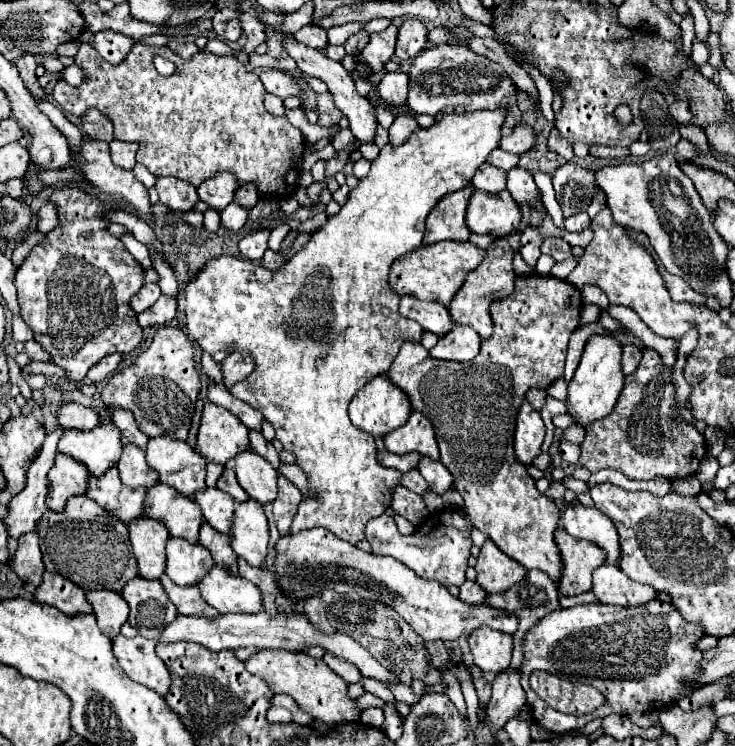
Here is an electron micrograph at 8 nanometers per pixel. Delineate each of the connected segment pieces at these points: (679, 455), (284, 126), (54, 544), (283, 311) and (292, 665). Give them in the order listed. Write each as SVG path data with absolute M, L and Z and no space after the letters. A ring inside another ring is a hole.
M646 348L636 372L626 376L624 390L612 416L586 426L586 438L580 448L580 466L588 468L590 472L614 468L634 480L652 480L656 476L686 478L698 470L698 464L706 454L706 440L678 414L674 402L672 368L666 368L660 362L656 350ZM634 416L640 416L638 430Z
M82 42L76 54L78 66L84 68L86 80L80 88L72 88L68 82L58 80L52 96L60 108L82 116L82 112L90 106L96 106L112 120L114 138L136 142L136 162L144 164L154 176L172 176L192 184L202 184L204 180L216 176L218 172L232 172L240 186L254 184L258 188L260 198L282 200L292 196L298 188L298 178L302 172L304 158L304 136L298 128L294 128L286 116L276 118L264 108L264 84L254 72L248 72L246 66L234 56L216 56L210 52L200 52L192 60L182 60L168 46L148 46L134 44L130 54L120 64L106 62L92 44ZM154 56L164 56L176 64L176 72L172 76L160 76L152 64Z
M72 496L64 512L46 510L36 532L40 534L46 570L72 580L86 592L100 588L120 592L128 580L138 576L138 564L132 554L126 524L110 512L104 512L104 508L94 504L88 496Z
M498 108L498 110L482 110L482 112L466 112L462 116L456 116L456 114L450 114L446 118L442 118L440 122L436 122L432 128L420 128L418 132L414 132L410 136L408 142L404 142L400 148L392 148L390 144L386 148L380 150L380 156L372 162L372 170L366 178L362 178L358 182L358 186L354 190L350 190L350 196L348 196L348 202L342 206L342 210L336 214L336 216L330 216L328 222L312 234L312 238L308 240L308 244L296 252L288 262L284 262L278 270L268 270L264 268L262 264L254 264L250 260L242 260L242 258L234 258L234 256L218 256L218 258L212 258L206 262L206 266L202 270L196 272L196 276L184 284L184 296L186 296L186 320L188 320L188 330L190 330L190 336L202 346L204 352L218 352L222 348L228 348L232 346L234 352L244 352L248 356L254 358L254 372L248 374L248 378L244 378L242 382L234 384L230 388L230 394L238 400L244 400L246 404L250 404L252 408L256 408L258 412L264 414L266 420L272 422L272 426L276 428L276 438L282 442L284 450L292 452L296 456L296 464L304 470L306 478L308 478L308 486L312 488L314 496L304 496L300 506L298 506L298 512L292 520L292 528L290 528L290 534L298 534L306 528L314 528L314 526L322 526L322 528L328 528L330 532L334 532L338 538L342 540L348 540L350 544L358 546L362 540L364 540L364 528L366 528L366 522L370 518L376 518L380 514L384 514L388 508L390 508L390 502L392 502L392 492L394 488L400 484L400 478L402 478L402 472L396 470L396 468L386 468L382 464L378 464L376 460L376 444L374 444L374 438L368 436L366 432L360 432L358 428L352 426L350 418L348 418L348 404L350 400L354 398L354 394L364 388L372 378L380 376L380 374L386 374L392 360L396 358L400 346L406 342L406 340L420 340L422 338L422 328L420 324L416 324L414 320L408 320L404 318L400 312L398 312L398 302L400 302L400 296L390 288L390 266L402 258L404 254L416 250L420 244L422 244L422 236L424 236L424 222L426 222L426 216L428 212L434 208L434 204L444 196L444 194L450 194L450 192L456 192L460 190L462 186L466 186L474 172L478 170L480 164L486 162L488 154L498 148L498 142L500 142L500 124L504 122L504 108Z
M260 650L256 656L246 660L246 670L260 676L272 692L292 696L306 714L328 724L330 728L338 724L360 722L362 710L358 708L356 700L348 696L346 680L342 680L342 676L332 672L332 668L328 668L320 658L312 658L306 652Z

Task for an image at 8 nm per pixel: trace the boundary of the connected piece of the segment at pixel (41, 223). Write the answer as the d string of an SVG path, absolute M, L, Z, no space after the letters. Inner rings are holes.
M46 202L38 212L38 230L50 232L54 226L58 226L58 210L52 202Z

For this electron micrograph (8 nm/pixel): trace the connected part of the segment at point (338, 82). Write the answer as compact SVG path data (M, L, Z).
M284 36L282 40L284 44L284 50L288 52L288 56L292 56L298 64L298 68L310 76L316 76L316 78L322 78L326 84L328 84L328 90L330 94L334 96L334 102L336 106L340 108L340 112L350 120L350 130L354 134L354 138L362 144L370 144L374 142L374 136L376 136L376 128L378 128L378 118L376 118L376 108L364 98L358 94L356 86L354 86L354 80L350 76L350 72L340 64L340 62L334 62L330 58L326 58L324 54L320 54L318 50L312 50L300 42L296 42L296 38L292 36Z

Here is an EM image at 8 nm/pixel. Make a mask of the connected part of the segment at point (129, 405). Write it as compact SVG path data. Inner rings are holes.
M164 326L156 332L150 348L136 358L136 362L122 372L116 372L102 390L102 402L112 408L130 410L138 428L154 438L166 436L172 440L186 440L192 420L192 404L200 392L198 372L194 368L194 346L190 338L174 326Z

